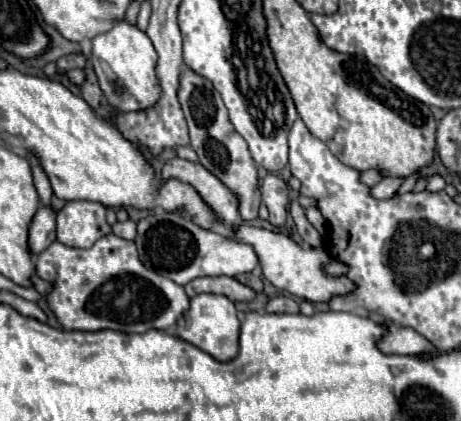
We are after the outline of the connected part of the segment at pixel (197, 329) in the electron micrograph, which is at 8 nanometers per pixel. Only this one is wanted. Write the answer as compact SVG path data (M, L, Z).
M199 294L191 298L189 310L185 312L183 326L177 326L175 336L201 348L203 352L211 354L219 362L229 362L239 352L239 316L233 300L227 300L227 296L211 296L211 294Z

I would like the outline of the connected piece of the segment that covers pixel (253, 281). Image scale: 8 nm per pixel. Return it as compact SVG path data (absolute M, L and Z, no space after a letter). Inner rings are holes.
M239 274L237 280L241 284L247 284L249 288L253 288L255 292L261 292L263 290L263 282L261 282L261 278L257 274Z

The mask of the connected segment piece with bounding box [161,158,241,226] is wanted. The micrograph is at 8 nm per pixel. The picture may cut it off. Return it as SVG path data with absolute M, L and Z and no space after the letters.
M171 158L161 172L163 180L167 178L179 178L187 184L191 184L201 198L213 208L217 218L223 224L239 224L239 198L235 192L231 192L217 176L213 176L207 168L203 168L199 162L191 160L181 160L181 158Z

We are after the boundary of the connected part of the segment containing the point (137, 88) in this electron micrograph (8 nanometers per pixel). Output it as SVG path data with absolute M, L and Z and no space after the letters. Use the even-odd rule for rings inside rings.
M125 20L115 24L109 32L93 38L89 62L111 108L119 112L147 112L159 102L161 88L155 72L157 52L147 34L129 26Z

